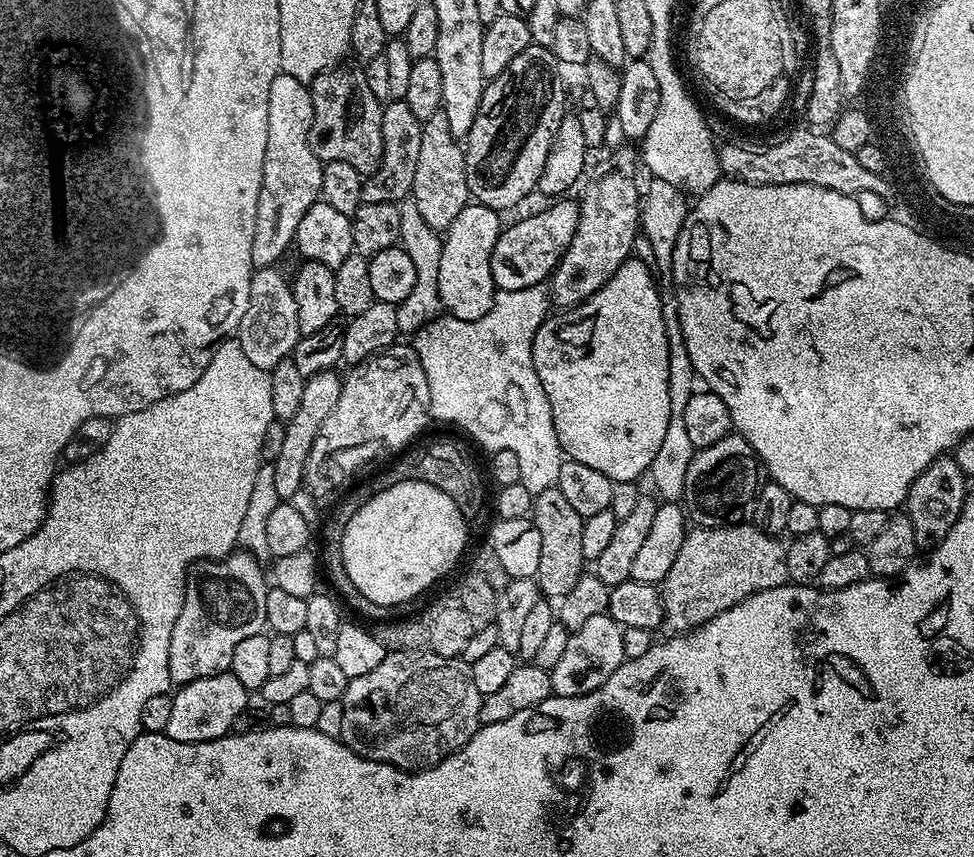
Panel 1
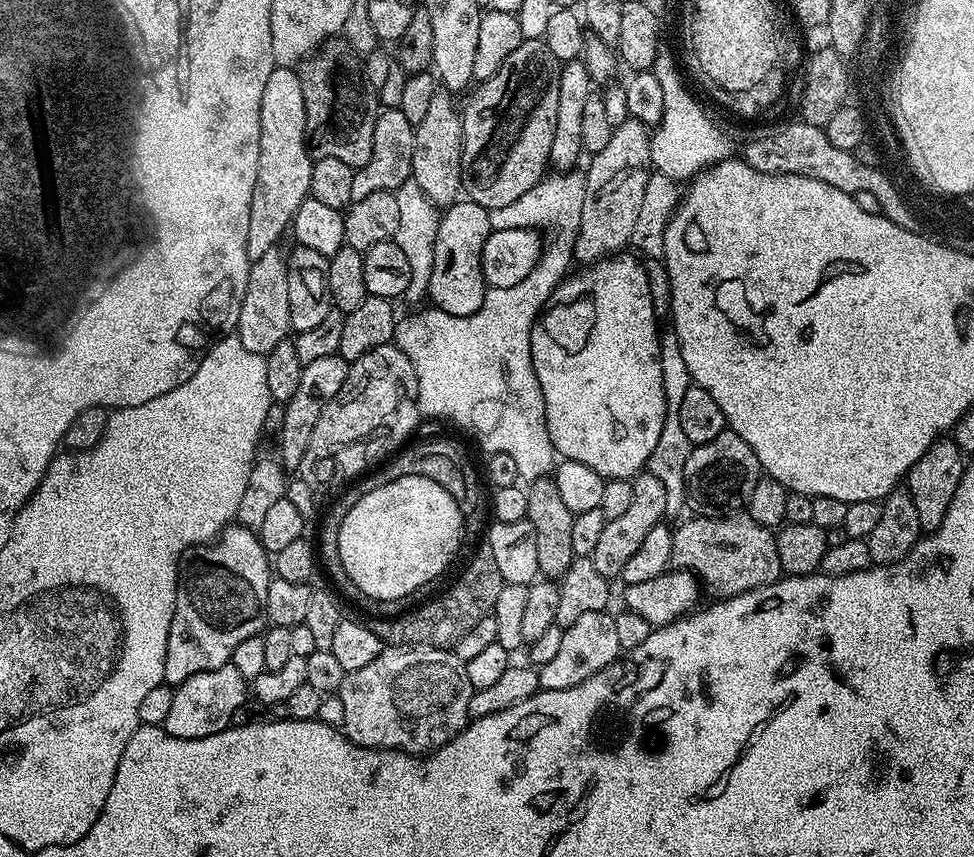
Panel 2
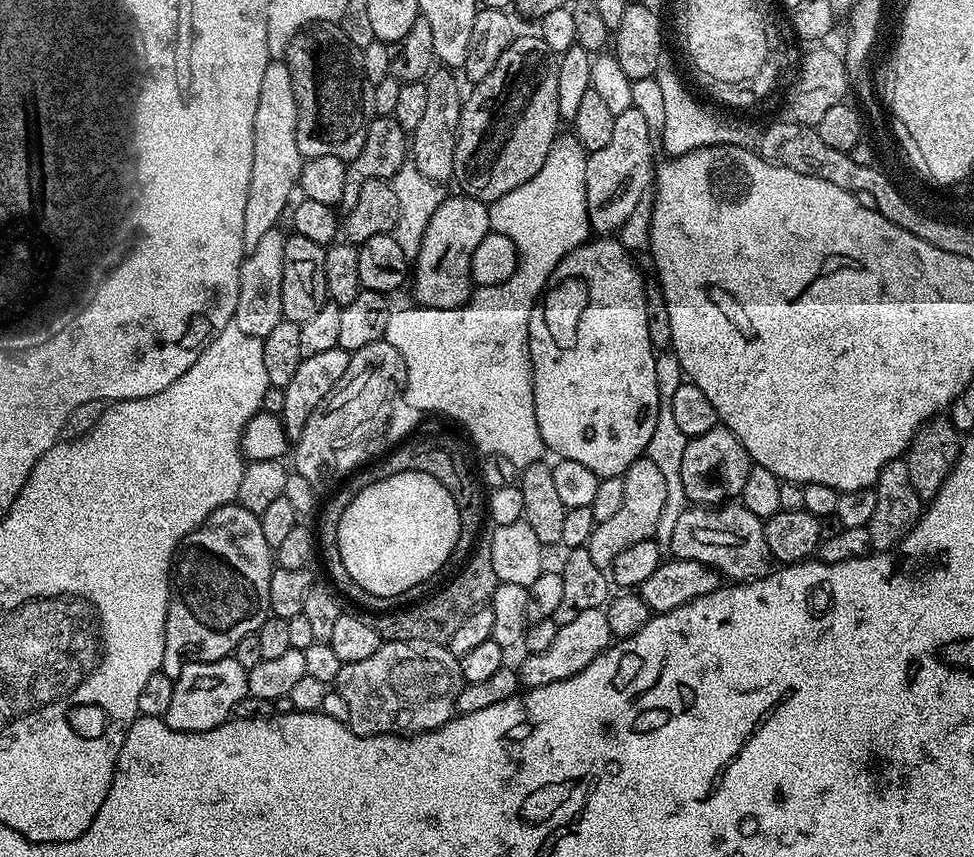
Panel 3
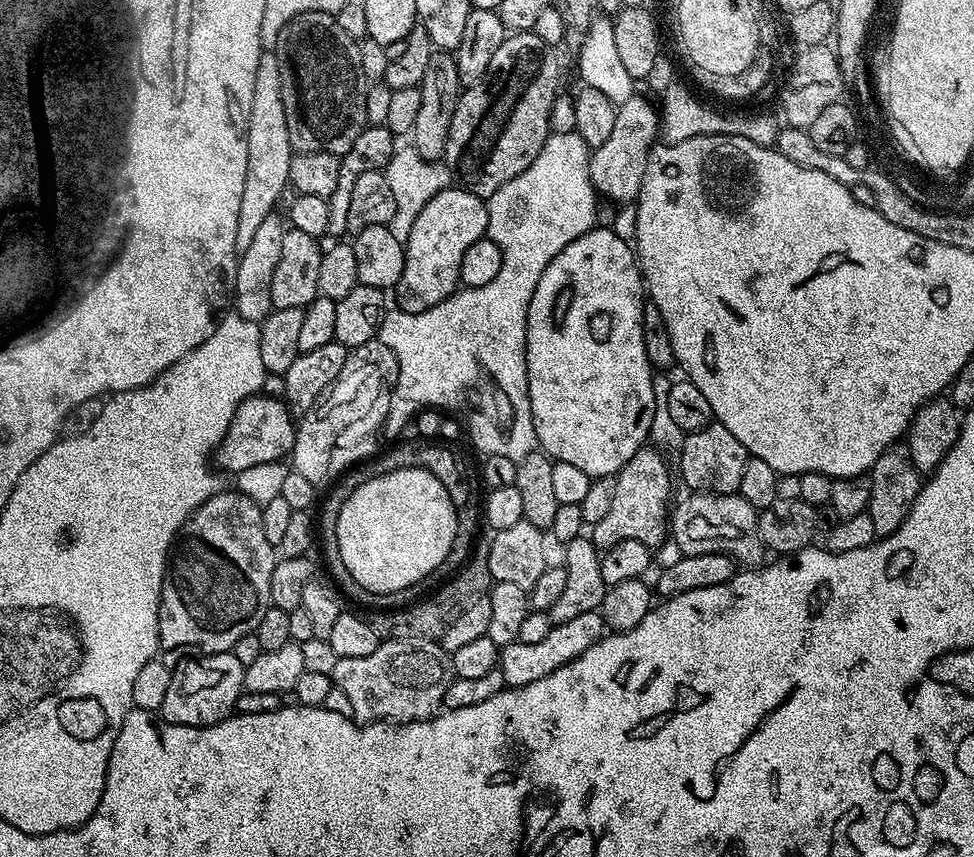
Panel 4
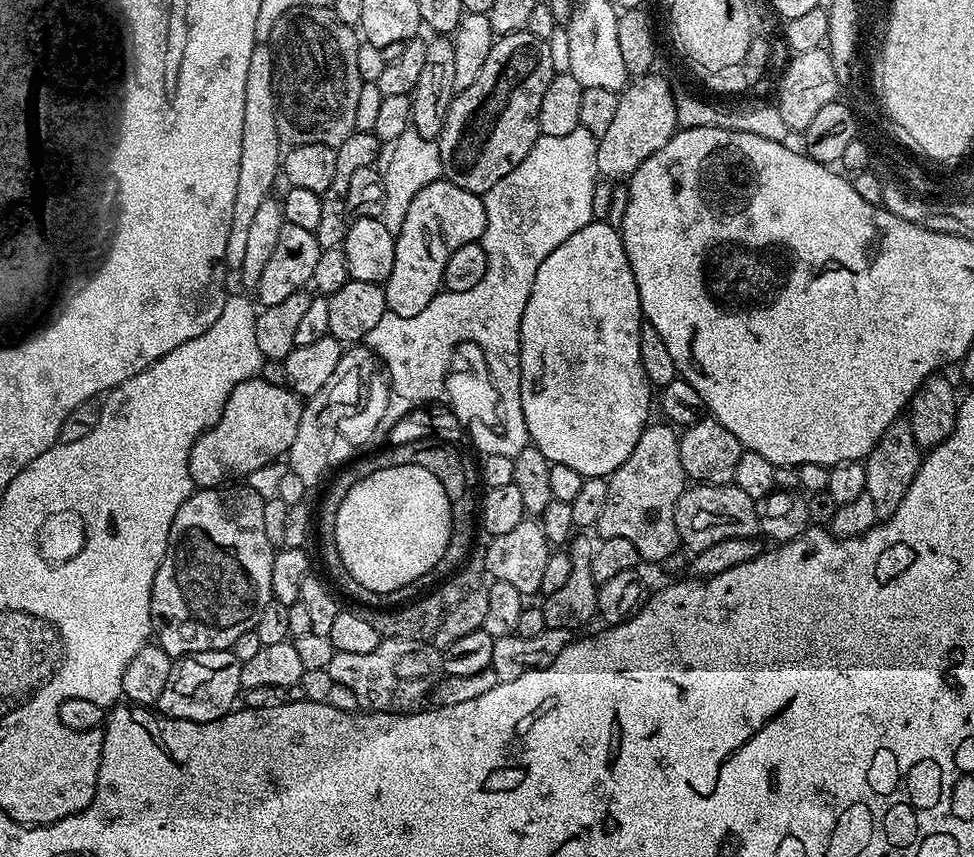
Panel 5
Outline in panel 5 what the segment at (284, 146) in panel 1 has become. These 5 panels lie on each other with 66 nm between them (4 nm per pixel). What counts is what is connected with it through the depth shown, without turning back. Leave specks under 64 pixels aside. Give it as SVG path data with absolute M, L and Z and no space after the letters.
M257 44L256 48L250 54L250 67L246 69L246 111L242 114L242 158L238 162L238 191L234 194L234 214L230 218L230 238L226 238L226 254L223 258L225 265L229 264L232 270L239 270L242 266L242 258L246 258L246 233L250 231L250 222L254 218L255 211L258 206L262 206L264 200L269 199L273 195L272 187L276 184L276 176L282 172L282 141L278 134L278 118L276 116L276 85L274 84L274 66L272 65L272 49L268 44Z

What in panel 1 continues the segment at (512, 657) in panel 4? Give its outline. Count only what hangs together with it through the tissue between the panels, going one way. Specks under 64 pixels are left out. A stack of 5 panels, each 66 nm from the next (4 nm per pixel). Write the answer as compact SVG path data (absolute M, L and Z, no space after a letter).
M607 614L589 618L577 632L571 633L566 642L566 650L562 653L561 660L550 670L553 693L557 696L581 696L601 688L606 682L606 678L610 678L610 674L614 674L614 670L618 670L618 666L625 661L622 654L623 633L624 628L612 616Z

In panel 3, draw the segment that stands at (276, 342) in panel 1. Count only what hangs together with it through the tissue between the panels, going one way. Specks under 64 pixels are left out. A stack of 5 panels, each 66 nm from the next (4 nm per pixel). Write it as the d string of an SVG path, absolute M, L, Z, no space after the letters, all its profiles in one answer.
M279 227L266 230L266 235L254 246L254 250L246 253L240 267L240 281L238 282L238 306L236 307L236 319L234 327L242 330L242 334L251 336L264 336L278 326L278 322L284 319L284 307L282 306L282 258L284 257L285 233L280 233Z

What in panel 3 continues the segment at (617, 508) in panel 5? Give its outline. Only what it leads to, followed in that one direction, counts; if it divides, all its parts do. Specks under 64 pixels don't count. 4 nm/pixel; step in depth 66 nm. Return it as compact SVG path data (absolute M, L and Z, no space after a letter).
M647 458L635 460L623 477L625 495L622 497L622 508L618 510L618 514L614 514L614 518L596 525L586 545L590 559L605 570L611 569L614 558L618 558L622 550L634 546L634 542L655 537L658 518L662 518L662 506L666 506L666 481L662 479L654 462Z

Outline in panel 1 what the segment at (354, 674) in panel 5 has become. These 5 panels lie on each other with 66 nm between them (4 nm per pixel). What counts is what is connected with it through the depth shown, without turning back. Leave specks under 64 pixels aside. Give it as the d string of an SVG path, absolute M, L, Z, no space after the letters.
M390 652L386 658L382 658L382 663L375 670L370 670L370 674L362 674L358 678L348 681L346 694L343 699L342 734L339 739L343 740L345 746L350 750L354 750L359 756L365 756L378 762L393 764L395 768L403 768L405 770L432 768L450 754L454 754L462 746L466 746L466 742L470 742L470 738L474 738L474 734L479 730L481 725L480 711L482 710L483 701L484 697L481 696L478 686L474 686L472 666L462 658L439 656L433 652Z

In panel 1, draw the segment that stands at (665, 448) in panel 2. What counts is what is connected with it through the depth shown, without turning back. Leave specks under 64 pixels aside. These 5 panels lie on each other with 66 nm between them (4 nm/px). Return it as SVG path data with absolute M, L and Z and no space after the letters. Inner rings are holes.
M671 283L659 285L660 301L662 302L662 326L666 326L666 342L670 354L670 422L666 426L666 435L658 446L658 454L654 454L654 462L650 469L652 484L656 487L655 495L664 502L676 502L683 497L686 486L686 470L690 470L690 462L696 457L698 449L690 442L686 431L686 402L698 384L694 366L690 362L690 354L686 352L686 342L678 335L680 319L678 318L678 298L676 289ZM696 384L696 385L695 385ZM660 496L661 497L660 497Z

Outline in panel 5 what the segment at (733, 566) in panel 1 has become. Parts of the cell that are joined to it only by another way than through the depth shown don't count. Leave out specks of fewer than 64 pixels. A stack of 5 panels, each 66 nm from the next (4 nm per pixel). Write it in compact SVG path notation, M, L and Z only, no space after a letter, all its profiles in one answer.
M735 482L730 484L698 484L685 487L676 503L676 529L680 544L693 553L700 553L723 539L755 537L760 523L756 501Z

